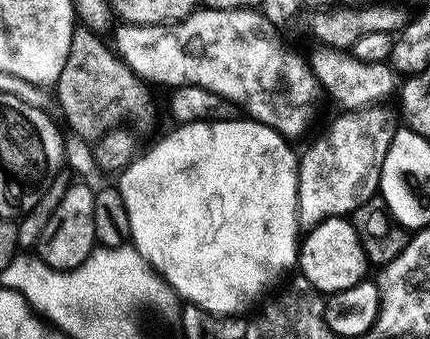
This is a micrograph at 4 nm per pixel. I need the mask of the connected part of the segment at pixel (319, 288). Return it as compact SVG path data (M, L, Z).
M329 216L326 220L320 220L318 224L312 225L308 229L309 233L304 233L303 239L299 244L297 254L297 264L301 268L300 275L311 288L322 294L332 294L339 290L347 290L347 286L355 286L360 280L366 279L367 261L365 251L361 246L361 239L353 228L352 219L344 216Z

